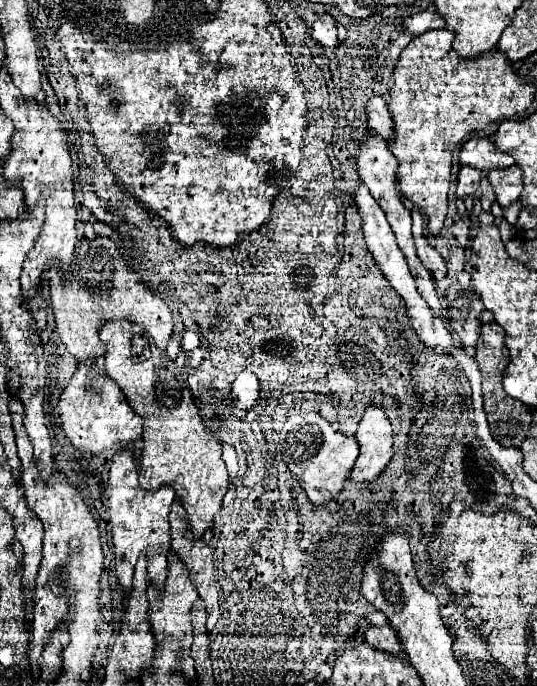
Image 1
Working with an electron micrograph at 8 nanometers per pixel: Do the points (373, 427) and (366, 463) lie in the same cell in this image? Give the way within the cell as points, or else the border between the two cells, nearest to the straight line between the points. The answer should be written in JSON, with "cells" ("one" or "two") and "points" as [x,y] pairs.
{"cells":"one","points":[[371,445]]}

